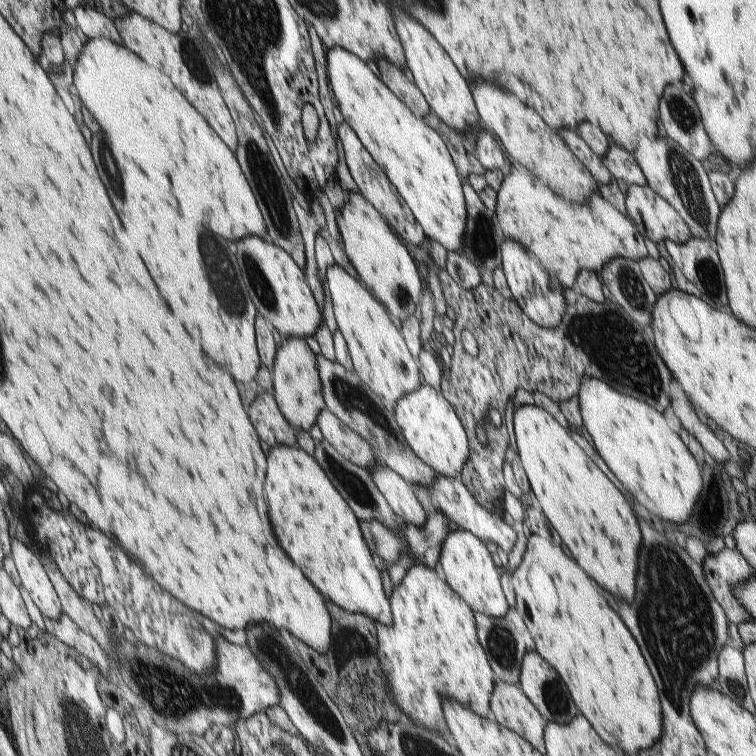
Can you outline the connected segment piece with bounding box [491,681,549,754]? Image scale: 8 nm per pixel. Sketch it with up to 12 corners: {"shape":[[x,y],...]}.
{"shape":[[498,681],[496,724],[546,754],[546,722],[519,685]]}

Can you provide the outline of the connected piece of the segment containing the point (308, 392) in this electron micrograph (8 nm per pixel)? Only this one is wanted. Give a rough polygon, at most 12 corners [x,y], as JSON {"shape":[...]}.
{"shape":[[283,338],[271,371],[285,422],[310,430],[324,411],[316,354]]}

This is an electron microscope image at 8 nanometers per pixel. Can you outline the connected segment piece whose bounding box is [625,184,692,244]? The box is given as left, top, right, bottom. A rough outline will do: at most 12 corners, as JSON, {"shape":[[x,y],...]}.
{"shape":[[650,186],[625,201],[638,232],[655,244],[692,237],[680,214]]}

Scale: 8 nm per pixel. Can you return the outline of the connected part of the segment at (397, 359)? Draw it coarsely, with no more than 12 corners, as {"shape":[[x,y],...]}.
{"shape":[[336,263],[326,284],[355,381],[393,412],[422,383],[386,309]]}

